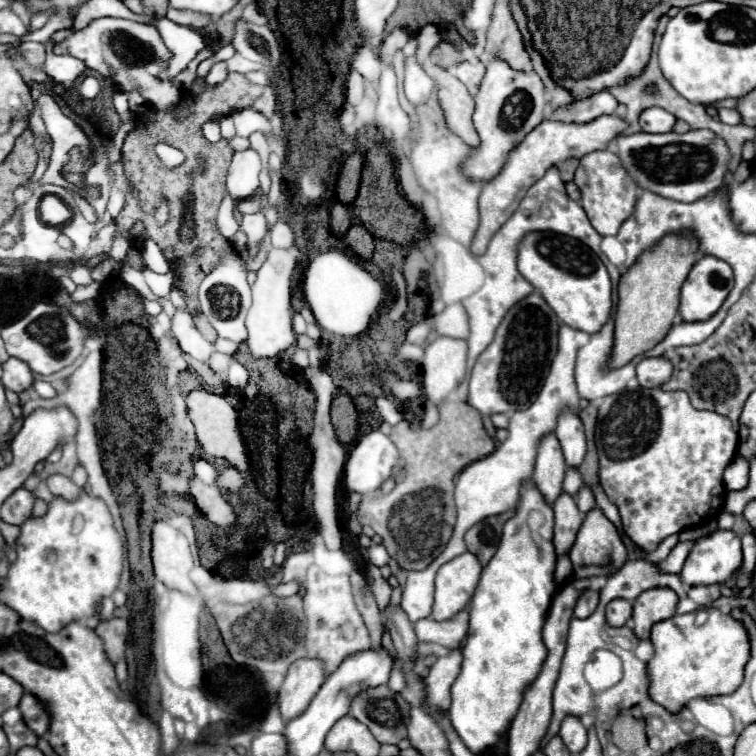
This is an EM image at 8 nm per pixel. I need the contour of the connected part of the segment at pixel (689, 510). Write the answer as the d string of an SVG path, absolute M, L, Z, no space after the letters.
M639 387L603 399L599 405L595 443L599 453L599 479L609 501L619 509L625 533L645 551L653 551L665 537L693 527L697 519L715 517L723 509L723 471L735 457L739 435L723 415L697 411L685 391Z

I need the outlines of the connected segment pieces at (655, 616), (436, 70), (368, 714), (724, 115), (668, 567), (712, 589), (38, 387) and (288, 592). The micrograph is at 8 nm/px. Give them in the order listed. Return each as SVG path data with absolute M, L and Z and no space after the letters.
M653 587L643 591L633 605L633 629L639 639L647 639L657 621L669 619L677 609L677 593L669 587Z
M437 65L427 67L427 73L435 79L437 97L441 101L443 111L445 111L447 127L453 133L457 133L467 145L477 147L479 135L477 135L473 121L471 121L471 115L475 111L475 103L467 91L467 87L457 77L453 77L449 71L445 71Z
M387 685L359 691L351 701L349 715L365 723L379 743L397 745L407 737L409 705Z
M719 109L719 117L727 125L739 125L741 123L741 113L737 109Z
M681 541L681 543L677 543L673 547L673 551L669 553L669 557L659 565L661 571L679 573L681 567L683 567L683 563L685 563L685 559L687 559L687 555L689 555L689 551L691 551L691 547L693 547L693 543L695 541Z
M715 583L715 585L699 585L699 587L691 587L687 595L689 595L689 599L693 599L699 607L711 605L717 597L721 597L719 585L717 585L717 583Z
M39 379L39 381L33 383L33 389L37 391L39 397L55 397L57 395L57 387L53 383L49 383L49 381Z
M289 581L289 583L281 583L281 585L277 585L277 587L273 587L273 593L275 595L279 595L279 597L291 597L291 595L295 595L297 591L301 589L301 581Z

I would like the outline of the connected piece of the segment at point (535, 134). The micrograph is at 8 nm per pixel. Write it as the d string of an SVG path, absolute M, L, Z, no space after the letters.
M601 115L595 121L575 125L575 123L561 123L561 121L543 121L537 125L511 153L509 159L505 161L505 167L499 171L497 177L493 177L489 183L483 185L481 197L479 197L479 213L481 213L481 223L475 233L475 239L471 243L471 251L475 255L483 255L487 251L489 239L499 231L499 227L513 215L513 211L519 207L521 199L525 197L525 191L545 175L545 171L561 161L567 161L571 157L581 159L583 155L597 151L597 149L607 149L607 145L625 129L629 123L617 115Z

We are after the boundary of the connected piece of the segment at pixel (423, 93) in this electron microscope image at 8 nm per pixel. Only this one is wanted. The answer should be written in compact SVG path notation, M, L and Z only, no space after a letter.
M407 57L407 61L405 61L403 85L405 85L405 95L413 105L425 103L433 91L433 79L415 61L415 57Z

